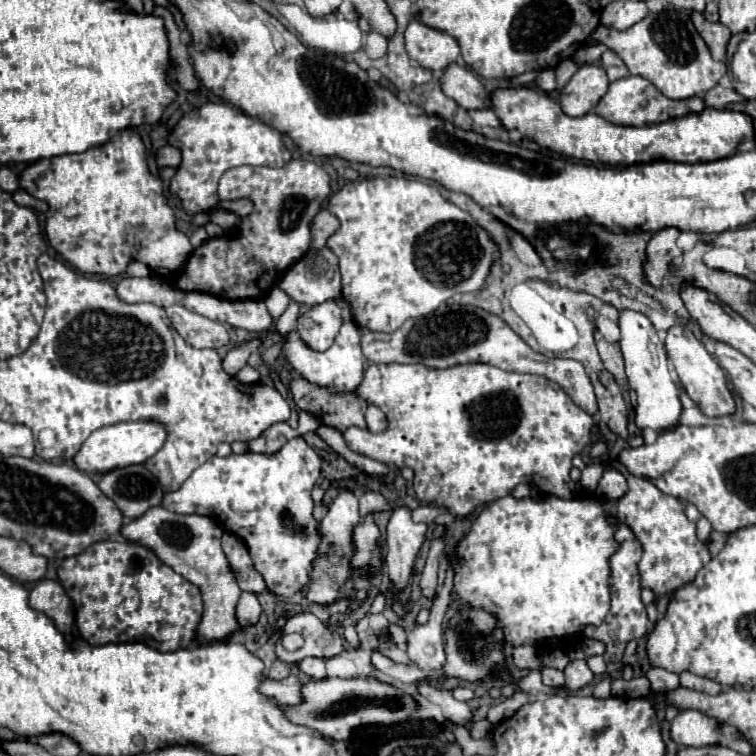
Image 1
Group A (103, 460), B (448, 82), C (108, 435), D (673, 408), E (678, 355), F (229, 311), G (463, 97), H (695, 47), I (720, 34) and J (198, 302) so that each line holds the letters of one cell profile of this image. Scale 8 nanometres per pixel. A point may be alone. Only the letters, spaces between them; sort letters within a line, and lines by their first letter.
A C
B G
D
E
F J
H
I

